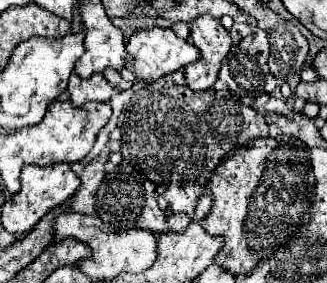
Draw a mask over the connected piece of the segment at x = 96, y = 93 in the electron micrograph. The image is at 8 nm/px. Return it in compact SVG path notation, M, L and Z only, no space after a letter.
M73 71L67 91L71 95L71 103L75 107L81 107L87 101L109 101L111 95L115 95L119 89L109 85L103 75L91 75L89 79L83 79Z

